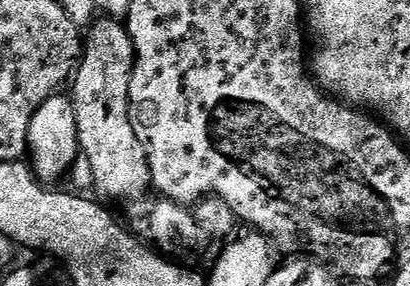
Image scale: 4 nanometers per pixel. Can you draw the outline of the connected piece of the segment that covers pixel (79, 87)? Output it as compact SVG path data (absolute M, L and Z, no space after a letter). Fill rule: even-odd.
M98 19L88 26L87 36L83 41L83 52L80 62L75 70L75 76L72 78L71 86L73 85L73 93L71 92L73 110L77 116L77 143L80 152L91 163L91 171L93 172L93 189L96 196L110 197L111 200L117 201L120 197L137 197L133 199L141 199L145 192L150 192L153 176L149 170L149 160L147 159L147 151L143 151L143 143L139 143L139 139L135 135L135 127L131 127L131 115L129 114L129 92L131 91L131 75L133 74L133 40L129 34L128 28L124 24L121 25L117 19Z

